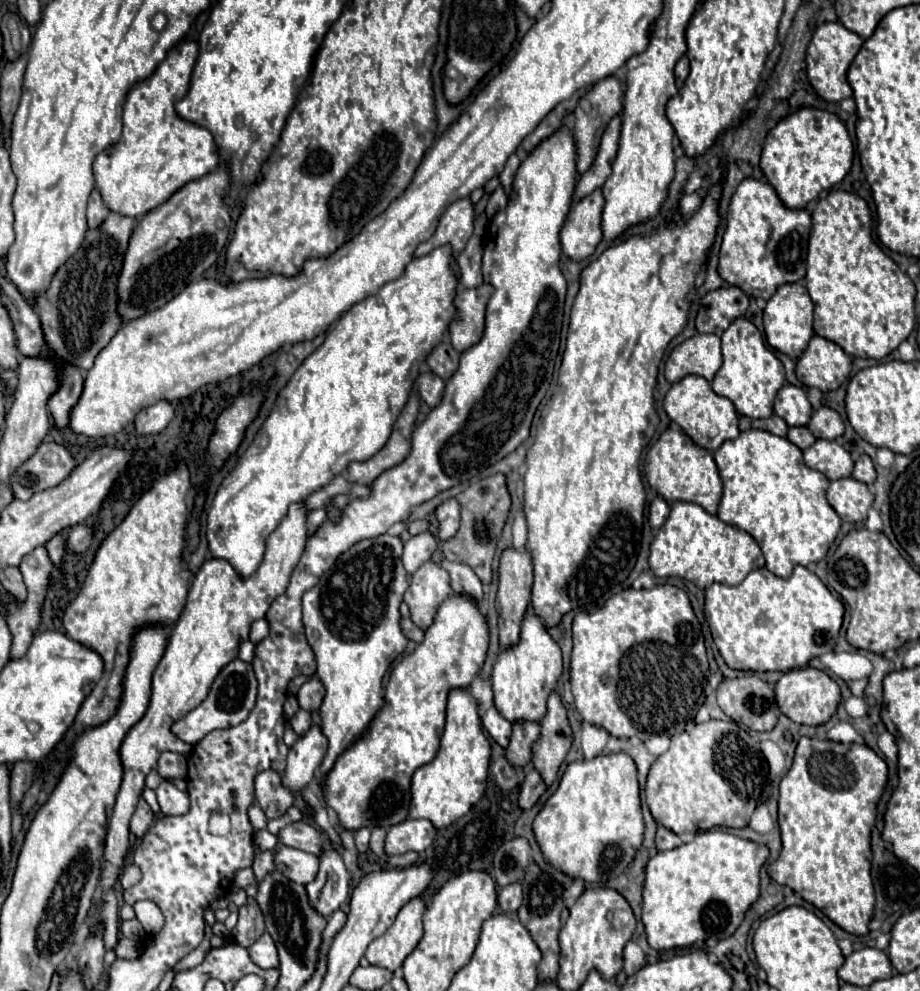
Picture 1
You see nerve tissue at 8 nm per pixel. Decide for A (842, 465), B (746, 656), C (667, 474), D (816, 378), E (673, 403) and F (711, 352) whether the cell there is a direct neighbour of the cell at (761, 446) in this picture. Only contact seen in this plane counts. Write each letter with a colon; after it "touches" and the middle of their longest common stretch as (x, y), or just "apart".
A: touches (814, 469)
B: touches (790, 574)
C: touches (721, 481)
D: apart
E: touches (725, 441)
F: apart

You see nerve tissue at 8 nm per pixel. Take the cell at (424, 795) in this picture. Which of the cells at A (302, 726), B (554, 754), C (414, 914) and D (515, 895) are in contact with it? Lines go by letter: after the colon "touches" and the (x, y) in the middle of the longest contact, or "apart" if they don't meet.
A: apart
B: apart
C: apart
D: apart

